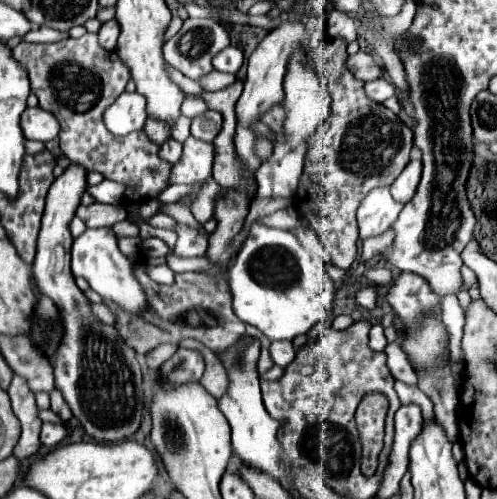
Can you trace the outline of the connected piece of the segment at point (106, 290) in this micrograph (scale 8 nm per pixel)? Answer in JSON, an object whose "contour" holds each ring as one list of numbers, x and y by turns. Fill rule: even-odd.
{"contour":[[110,227,86,229,78,239,74,239,72,273,76,277,84,277,98,295,116,303,128,315,140,315,142,311,148,311,148,307,150,307,146,291,142,291,142,285,138,283,130,259,120,253,120,249,116,245,116,235]]}

